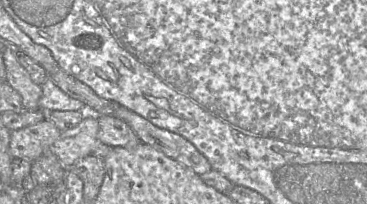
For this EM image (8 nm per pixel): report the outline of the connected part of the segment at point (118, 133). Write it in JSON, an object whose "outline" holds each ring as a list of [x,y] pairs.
{"outline":[[[97,115],[98,140],[112,147],[133,148],[142,143],[137,134],[123,120],[112,115]]]}

